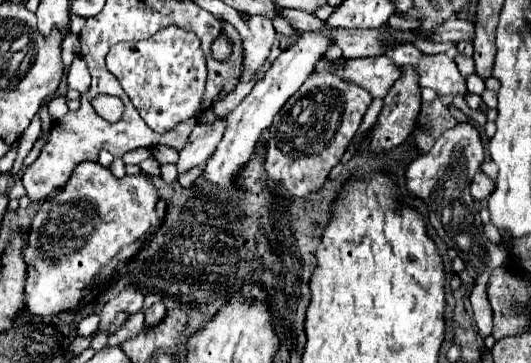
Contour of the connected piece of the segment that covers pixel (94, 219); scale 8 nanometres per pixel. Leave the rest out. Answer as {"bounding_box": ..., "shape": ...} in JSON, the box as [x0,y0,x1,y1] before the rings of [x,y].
{"bounding_box":[26,162,158,316],"shape":[[[80,162],[66,186],[38,208],[28,232],[26,308],[48,316],[76,306],[88,288],[116,268],[118,260],[139,252],[144,242],[140,238],[158,228],[158,198],[158,190],[144,172],[114,178],[100,162]]]}

